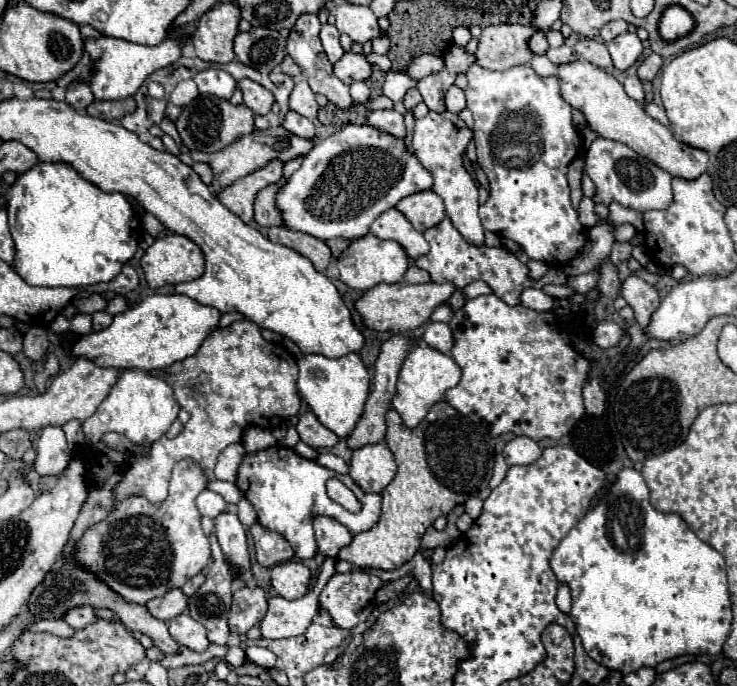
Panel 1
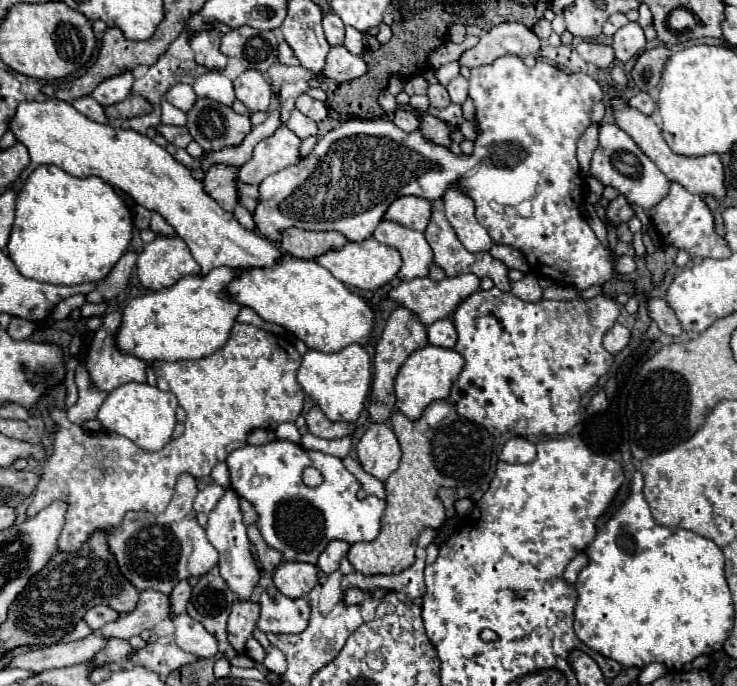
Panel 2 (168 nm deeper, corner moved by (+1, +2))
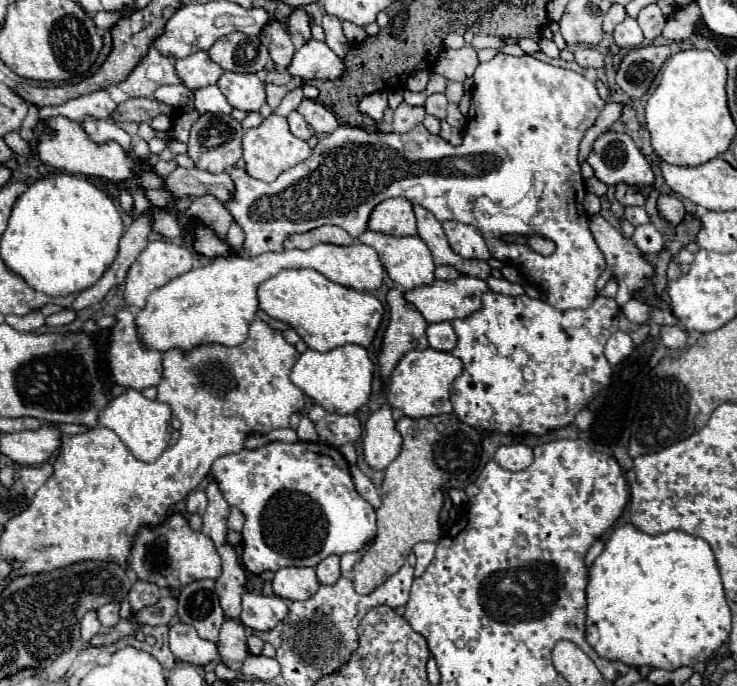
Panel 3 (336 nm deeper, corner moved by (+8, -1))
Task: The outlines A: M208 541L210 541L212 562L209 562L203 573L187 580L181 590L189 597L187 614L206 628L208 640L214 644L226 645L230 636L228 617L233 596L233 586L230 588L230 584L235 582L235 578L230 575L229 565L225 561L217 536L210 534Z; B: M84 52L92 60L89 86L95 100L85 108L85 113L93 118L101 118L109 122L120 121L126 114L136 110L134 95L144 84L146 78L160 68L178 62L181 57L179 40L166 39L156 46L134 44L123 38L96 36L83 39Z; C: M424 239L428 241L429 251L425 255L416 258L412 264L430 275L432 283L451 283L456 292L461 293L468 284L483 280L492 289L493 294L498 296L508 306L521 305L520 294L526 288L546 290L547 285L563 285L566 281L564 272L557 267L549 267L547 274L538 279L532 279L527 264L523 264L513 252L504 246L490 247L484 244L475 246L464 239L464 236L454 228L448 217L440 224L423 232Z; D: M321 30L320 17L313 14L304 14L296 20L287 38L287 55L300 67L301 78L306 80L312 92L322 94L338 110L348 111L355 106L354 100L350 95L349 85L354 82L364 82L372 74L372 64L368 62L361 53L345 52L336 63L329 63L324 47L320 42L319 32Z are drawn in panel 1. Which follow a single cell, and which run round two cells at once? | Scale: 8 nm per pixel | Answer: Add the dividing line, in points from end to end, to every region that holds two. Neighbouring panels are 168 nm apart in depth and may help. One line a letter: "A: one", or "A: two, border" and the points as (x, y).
A: two, border (204, 572), (205, 579), (189, 597)
B: two, border (133, 97), (115, 100), (95, 99)
C: one
D: two, border (333, 63), (333, 72), (348, 85)

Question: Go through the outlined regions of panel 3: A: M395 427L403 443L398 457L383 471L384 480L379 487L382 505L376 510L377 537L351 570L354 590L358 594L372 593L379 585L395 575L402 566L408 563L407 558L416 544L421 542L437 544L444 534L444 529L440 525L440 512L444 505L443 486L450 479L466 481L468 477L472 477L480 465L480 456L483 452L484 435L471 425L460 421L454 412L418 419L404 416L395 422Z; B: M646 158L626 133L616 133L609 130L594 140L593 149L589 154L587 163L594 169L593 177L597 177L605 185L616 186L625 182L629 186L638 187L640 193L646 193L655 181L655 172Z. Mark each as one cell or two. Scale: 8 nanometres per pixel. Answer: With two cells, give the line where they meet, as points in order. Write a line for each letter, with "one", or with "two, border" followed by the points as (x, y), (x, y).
A: one
B: one

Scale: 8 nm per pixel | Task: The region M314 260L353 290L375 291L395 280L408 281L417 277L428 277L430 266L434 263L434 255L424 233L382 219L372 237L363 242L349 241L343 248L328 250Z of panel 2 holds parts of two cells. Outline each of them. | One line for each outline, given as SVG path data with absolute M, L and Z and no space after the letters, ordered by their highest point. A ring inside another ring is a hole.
M382 219L372 237L381 244L395 248L401 255L402 265L396 276L397 281L428 277L430 266L434 263L434 255L424 233Z
M373 237L363 240L363 242L349 241L343 248L328 250L328 252L320 254L314 260L327 268L337 280L355 291L375 291L375 289L386 284L395 282L402 265L401 255L395 248L381 244Z

